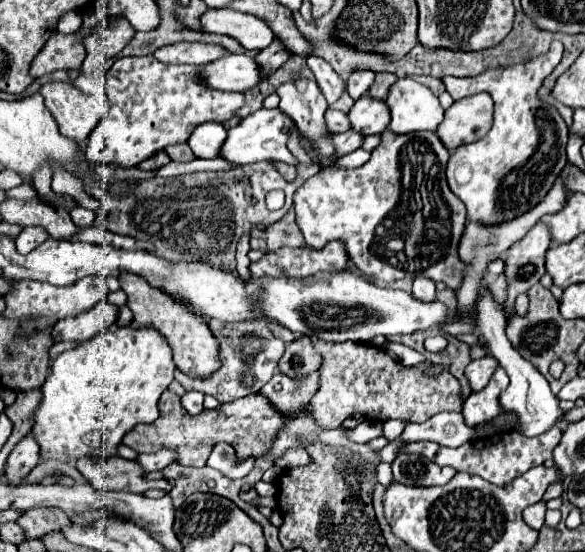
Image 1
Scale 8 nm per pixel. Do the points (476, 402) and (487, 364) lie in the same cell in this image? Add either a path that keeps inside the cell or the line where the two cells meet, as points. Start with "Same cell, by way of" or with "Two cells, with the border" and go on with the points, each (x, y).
Two cells, with the border (472, 392), (477, 392), (480, 391), (482, 388), (485, 388), (489, 384), (491, 377), (495, 374), (495, 371), (500, 366)

